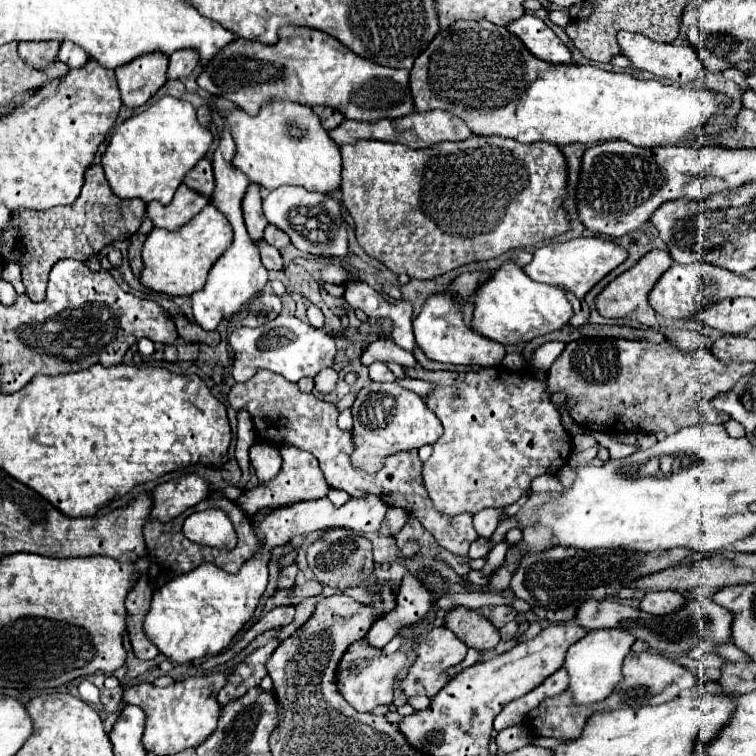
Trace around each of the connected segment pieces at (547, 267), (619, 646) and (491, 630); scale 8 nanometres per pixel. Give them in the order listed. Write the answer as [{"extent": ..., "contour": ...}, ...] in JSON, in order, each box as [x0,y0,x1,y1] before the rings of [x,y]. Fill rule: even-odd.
[{"extent":[525,237,627,299],"contour":[[[579,237],[571,239],[567,243],[547,243],[535,251],[535,259],[525,267],[525,273],[539,283],[559,285],[569,291],[573,291],[579,299],[585,297],[585,293],[599,283],[607,273],[611,273],[617,265],[621,265],[627,259],[627,251],[603,237]]]},{"extent":[565,629,635,705],"contour":[[[597,629],[589,631],[585,639],[581,639],[577,645],[573,645],[567,651],[565,669],[569,671],[569,689],[573,691],[573,703],[577,705],[591,705],[597,701],[603,701],[607,695],[613,693],[615,683],[619,683],[621,677],[621,665],[625,655],[631,651],[631,645],[635,643],[633,635],[629,631],[621,629]]]},{"extent":[445,607,501,651],"contour":[[[465,607],[451,609],[445,617],[445,627],[449,627],[467,647],[479,651],[495,649],[501,639],[499,629],[487,617]]]}]

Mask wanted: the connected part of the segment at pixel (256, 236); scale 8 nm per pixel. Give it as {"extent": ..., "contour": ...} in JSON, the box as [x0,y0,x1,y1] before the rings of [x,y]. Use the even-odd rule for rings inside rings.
{"extent":[243,183,269,243],"contour":[[[251,183],[247,193],[245,193],[243,217],[245,217],[245,225],[247,225],[247,231],[249,231],[251,239],[255,243],[263,241],[263,231],[269,225],[269,221],[265,219],[263,209],[261,209],[261,195],[259,195],[259,185],[257,183]]]}

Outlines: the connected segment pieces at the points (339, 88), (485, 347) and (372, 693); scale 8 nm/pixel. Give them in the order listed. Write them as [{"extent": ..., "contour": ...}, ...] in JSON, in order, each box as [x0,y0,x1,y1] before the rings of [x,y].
[{"extent":[197,25,415,121],"contour":[[[299,25],[281,27],[277,45],[237,37],[203,65],[197,85],[211,95],[233,101],[249,115],[255,115],[269,99],[287,99],[309,107],[325,105],[341,111],[347,119],[359,121],[399,119],[415,111],[407,69],[391,69],[367,61],[335,37]]]},{"extent":[413,273,505,367],"contour":[[[463,273],[459,275],[443,293],[431,295],[421,313],[413,319],[413,331],[415,331],[415,341],[421,347],[421,351],[439,363],[453,363],[453,365],[477,365],[477,367],[495,367],[501,365],[505,357],[505,347],[497,341],[485,339],[463,323],[463,315],[459,309],[461,301],[473,301],[473,295],[477,291],[477,281],[481,273]]]},{"extent":[337,639,405,711],"contour":[[[365,639],[353,643],[339,667],[337,667],[337,683],[345,701],[357,711],[371,711],[377,705],[389,705],[393,701],[393,681],[395,675],[405,667],[405,653],[395,651],[391,655],[381,655],[381,649],[369,647]]]}]

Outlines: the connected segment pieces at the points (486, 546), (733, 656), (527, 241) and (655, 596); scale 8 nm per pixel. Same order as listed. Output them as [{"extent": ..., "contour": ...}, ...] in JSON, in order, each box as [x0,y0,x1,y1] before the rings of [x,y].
[{"extent":[467,537,493,559],"contour":[[[479,537],[479,539],[475,539],[475,541],[471,543],[471,547],[469,547],[469,553],[467,553],[467,555],[469,555],[469,559],[479,559],[479,557],[487,557],[491,549],[493,549],[491,539]]]},{"extent":[715,643,747,661],"contour":[[[727,643],[725,647],[717,647],[717,651],[715,651],[719,657],[723,657],[723,659],[727,659],[727,661],[747,661],[747,657],[745,657],[745,653],[743,651],[739,651],[733,643]]]},{"extent":[341,135,569,279],"contour":[[[471,135],[469,139],[457,141],[457,143],[439,143],[427,149],[411,149],[399,143],[387,143],[387,141],[357,141],[355,145],[341,145],[341,157],[343,157],[343,163],[341,163],[343,205],[347,207],[347,211],[351,213],[355,221],[357,241],[369,257],[381,261],[387,269],[391,269],[397,275],[409,273],[415,279],[435,279],[461,265],[469,265],[475,261],[489,261],[511,249],[533,247],[541,241],[555,239],[569,231],[569,217],[563,211],[563,201],[567,195],[567,159],[561,153],[561,149],[553,143],[523,145],[515,139],[505,139],[505,137],[473,137]]]},{"extent":[639,591,685,615],"contour":[[[649,591],[645,593],[639,609],[651,615],[667,615],[677,611],[681,605],[685,605],[685,599],[675,591]]]}]

